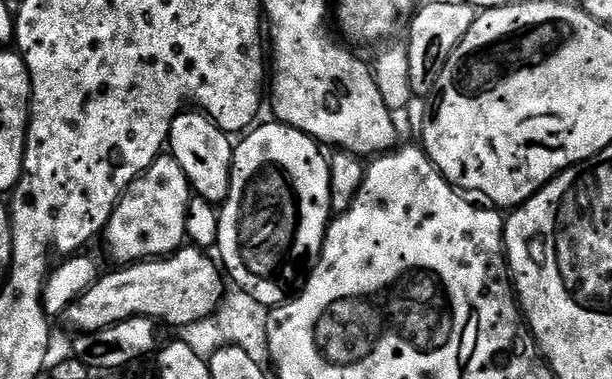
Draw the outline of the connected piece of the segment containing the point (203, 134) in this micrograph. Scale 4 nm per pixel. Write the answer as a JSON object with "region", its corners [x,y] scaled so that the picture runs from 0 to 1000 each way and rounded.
{"region":[[[302,290],[281,314],[275,364],[278,409],[291,427],[291,438],[297,438],[315,509],[348,544],[364,541],[379,467],[382,380],[381,372],[373,372],[377,369],[374,351],[359,340],[345,306],[337,306],[325,290]]]}

